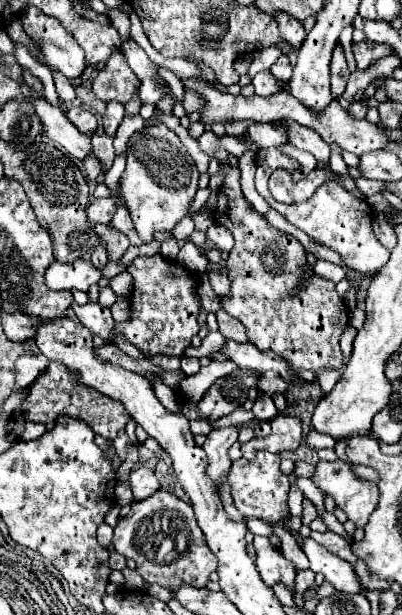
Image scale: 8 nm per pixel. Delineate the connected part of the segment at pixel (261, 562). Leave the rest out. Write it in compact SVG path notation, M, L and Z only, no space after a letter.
M264 536L254 538L254 548L256 548L256 568L262 576L262 582L268 588L280 582L292 594L296 594L296 588L294 588L296 566L282 554L282 550L274 548L270 544L270 538L264 538Z

